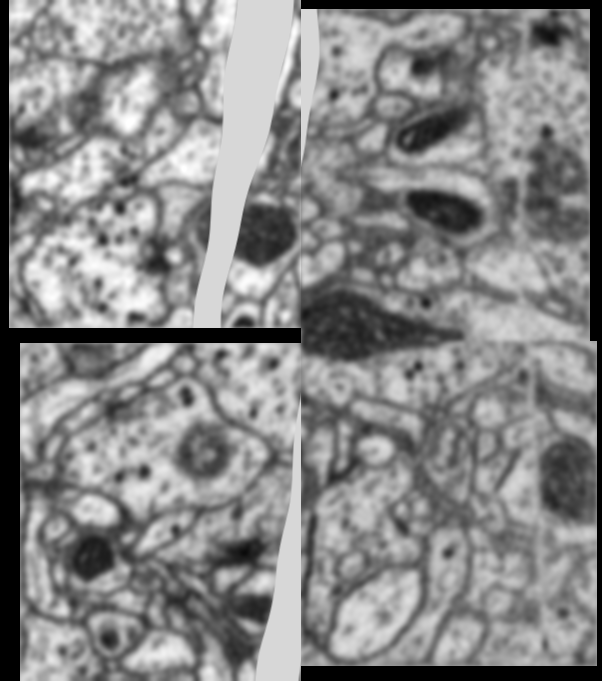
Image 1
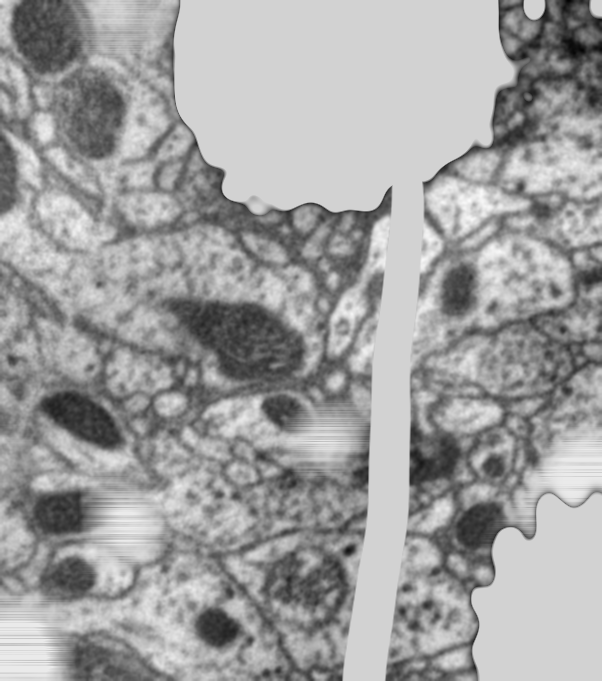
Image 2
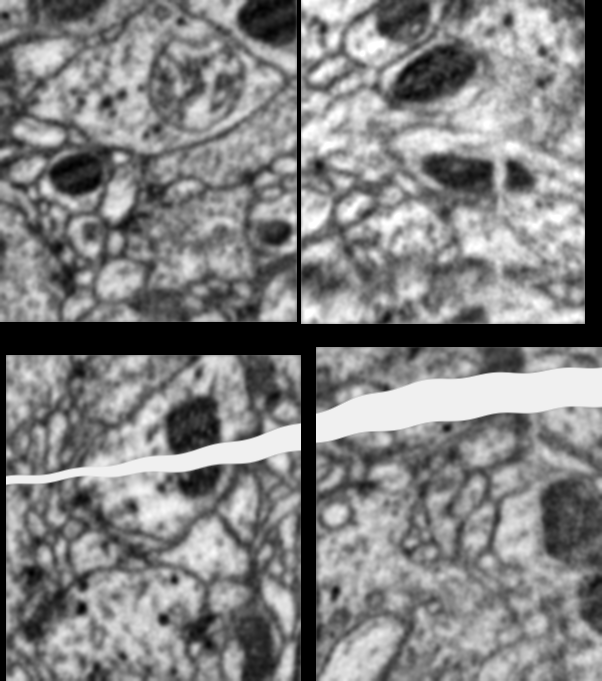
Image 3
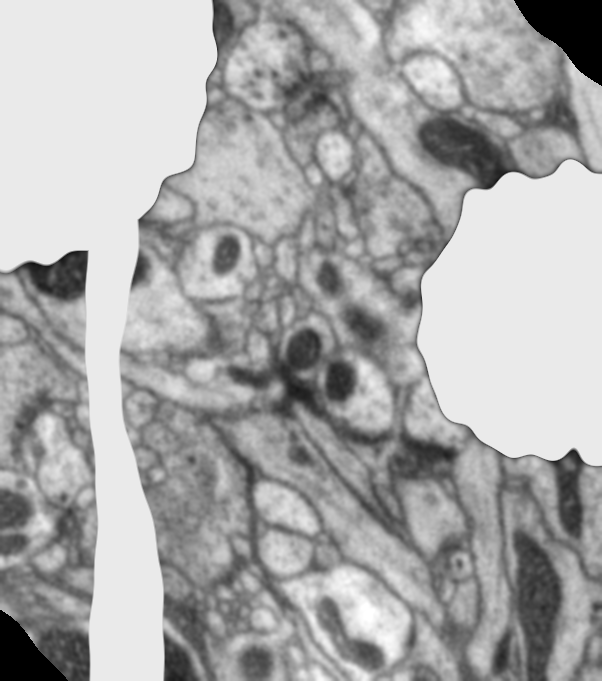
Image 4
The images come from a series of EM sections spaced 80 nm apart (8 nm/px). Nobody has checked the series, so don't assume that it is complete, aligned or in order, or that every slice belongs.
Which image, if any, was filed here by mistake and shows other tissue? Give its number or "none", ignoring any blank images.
4

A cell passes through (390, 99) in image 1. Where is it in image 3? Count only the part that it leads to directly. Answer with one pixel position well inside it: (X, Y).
(325, 74)

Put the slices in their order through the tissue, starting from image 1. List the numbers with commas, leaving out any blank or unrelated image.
1, 2, 3

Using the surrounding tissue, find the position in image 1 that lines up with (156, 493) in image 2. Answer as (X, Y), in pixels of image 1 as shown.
(374, 167)

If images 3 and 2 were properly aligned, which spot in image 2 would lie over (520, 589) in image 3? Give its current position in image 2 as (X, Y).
(157, 64)

